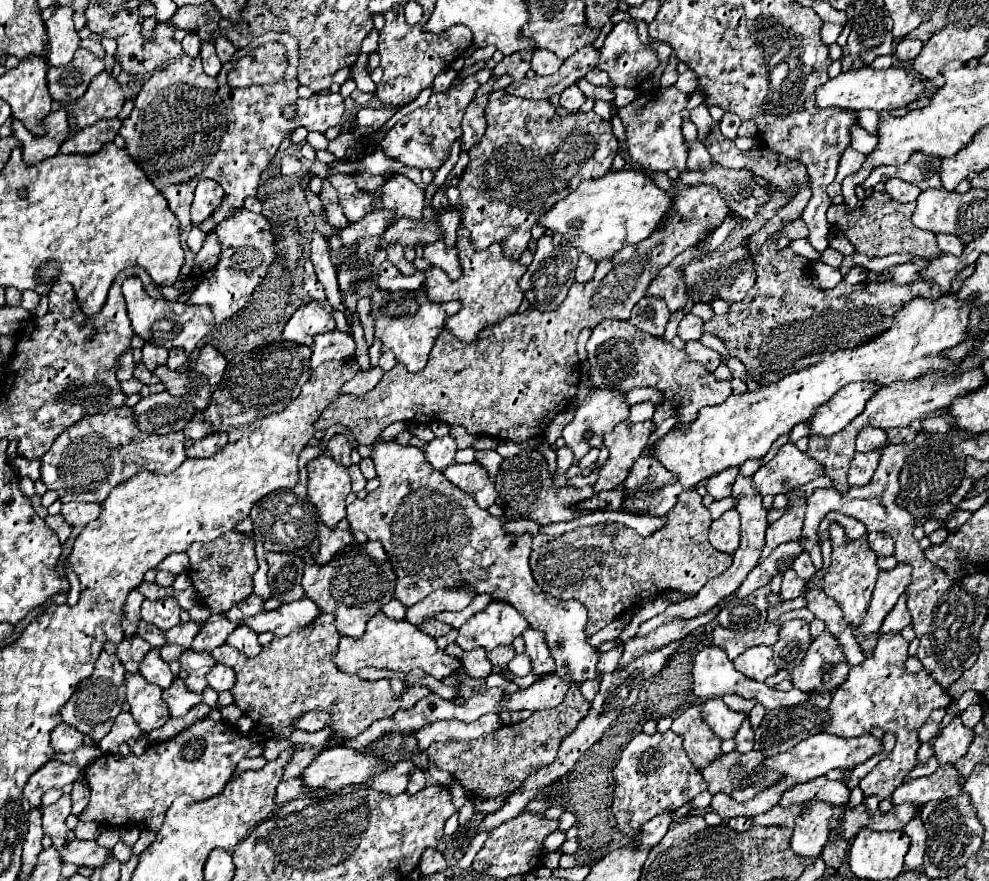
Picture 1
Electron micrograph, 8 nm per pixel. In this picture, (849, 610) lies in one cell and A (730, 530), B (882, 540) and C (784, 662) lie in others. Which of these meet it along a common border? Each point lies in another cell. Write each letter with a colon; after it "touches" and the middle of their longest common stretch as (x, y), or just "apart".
A: apart
B: touches (869, 546)
C: apart

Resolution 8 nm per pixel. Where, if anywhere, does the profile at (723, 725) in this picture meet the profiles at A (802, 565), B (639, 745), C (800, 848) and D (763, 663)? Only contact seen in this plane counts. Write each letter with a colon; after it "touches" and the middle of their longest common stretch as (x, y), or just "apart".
A: apart
B: apart
C: apart
D: apart

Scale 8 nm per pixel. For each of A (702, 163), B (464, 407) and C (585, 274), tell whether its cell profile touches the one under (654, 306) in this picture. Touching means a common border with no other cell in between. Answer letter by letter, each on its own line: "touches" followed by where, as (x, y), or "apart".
A: apart
B: touches (635, 305)
C: apart

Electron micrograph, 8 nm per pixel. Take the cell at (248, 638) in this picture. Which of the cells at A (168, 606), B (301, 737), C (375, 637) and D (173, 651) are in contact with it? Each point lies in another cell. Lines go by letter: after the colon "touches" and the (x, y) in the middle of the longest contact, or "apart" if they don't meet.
A: apart
B: apart
C: apart
D: apart

